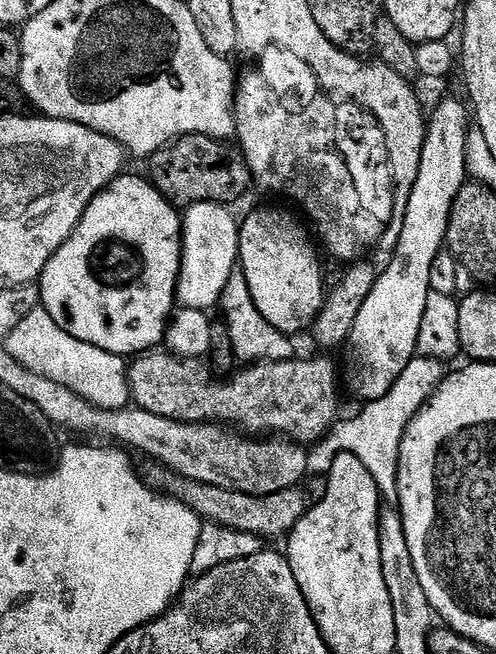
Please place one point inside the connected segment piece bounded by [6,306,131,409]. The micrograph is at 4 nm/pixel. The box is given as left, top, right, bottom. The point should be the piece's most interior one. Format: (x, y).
(38, 342)

